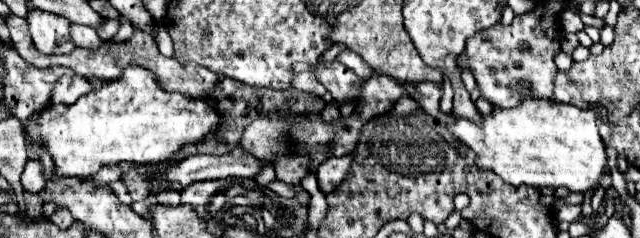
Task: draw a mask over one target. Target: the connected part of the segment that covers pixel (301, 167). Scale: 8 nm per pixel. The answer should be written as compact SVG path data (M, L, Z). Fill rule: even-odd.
M284 156L276 162L276 178L288 186L300 186L308 172L308 156Z

